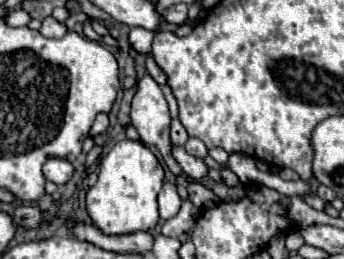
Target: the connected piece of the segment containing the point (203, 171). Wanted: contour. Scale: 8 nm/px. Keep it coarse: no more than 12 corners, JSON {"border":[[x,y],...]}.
{"border":[[173,147],[173,157],[183,173],[201,181],[209,171],[201,159]]}

